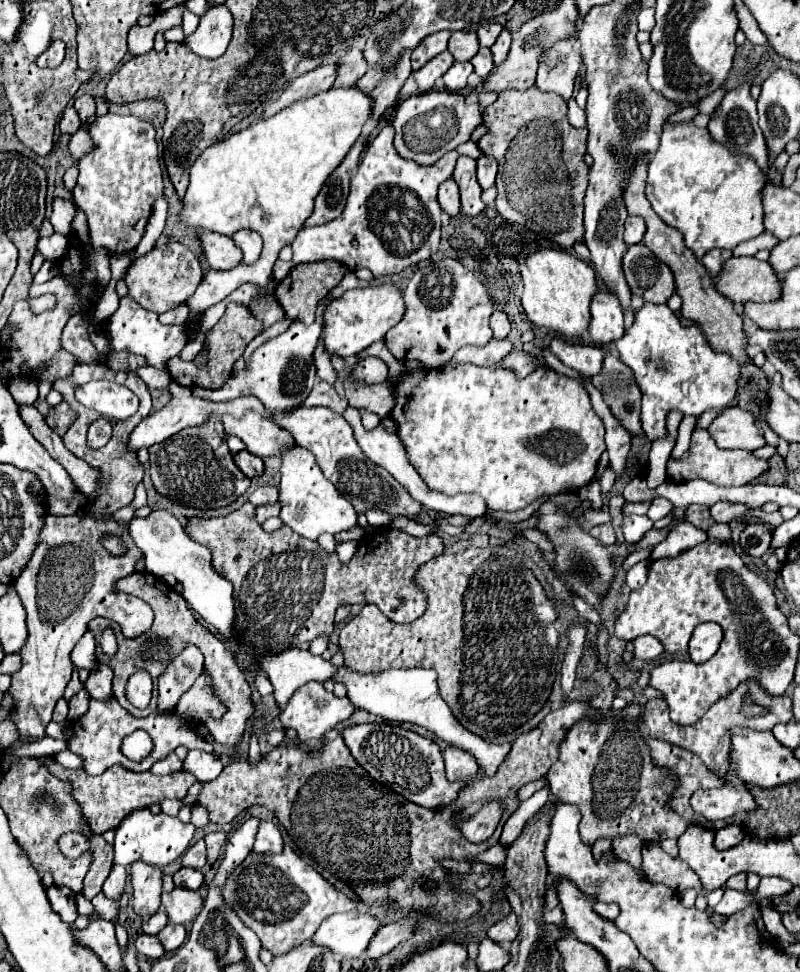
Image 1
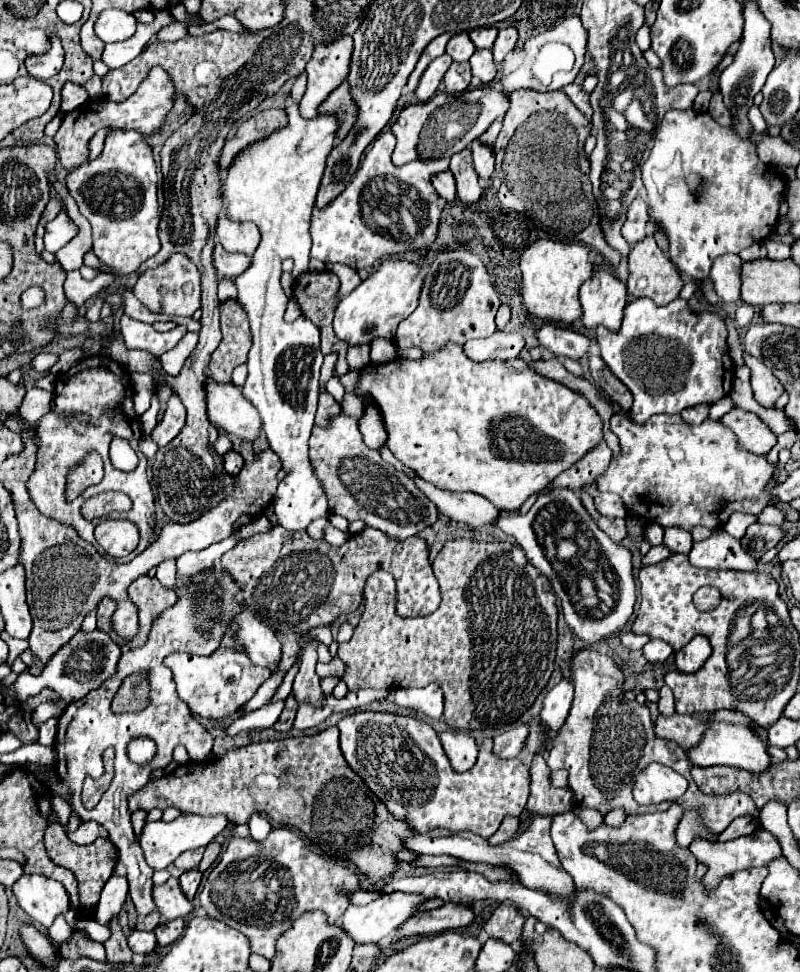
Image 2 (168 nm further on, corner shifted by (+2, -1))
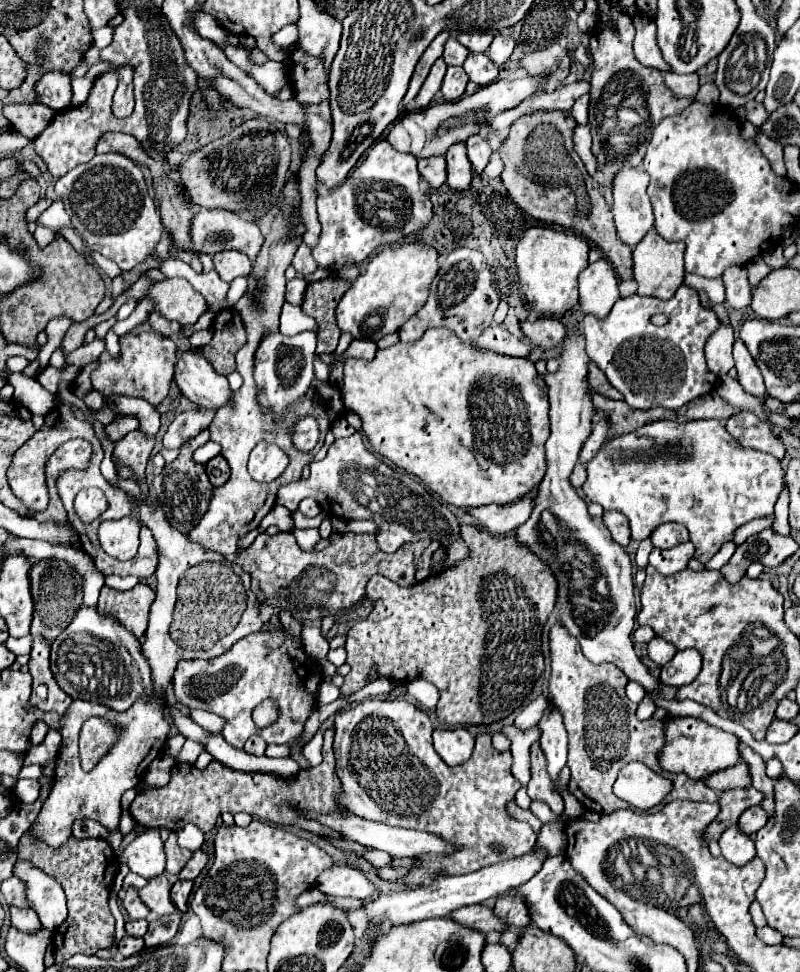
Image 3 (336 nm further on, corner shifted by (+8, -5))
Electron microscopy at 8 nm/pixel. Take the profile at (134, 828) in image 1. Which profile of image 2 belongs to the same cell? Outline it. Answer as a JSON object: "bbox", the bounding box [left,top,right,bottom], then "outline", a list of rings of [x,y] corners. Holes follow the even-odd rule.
{"bbox":[140,814,228,870],"outline":[[[180,814],[174,822],[150,822],[144,826],[140,848],[146,856],[146,862],[152,870],[164,870],[168,864],[172,864],[182,852],[194,850],[200,846],[208,846],[228,824],[222,816],[194,816],[194,814]]]}

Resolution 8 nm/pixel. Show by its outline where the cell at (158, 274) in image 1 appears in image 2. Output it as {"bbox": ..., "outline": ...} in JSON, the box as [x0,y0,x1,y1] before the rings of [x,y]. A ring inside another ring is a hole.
{"bbox":[134,254,200,316],"outline":[[[174,254],[170,256],[168,262],[160,264],[158,268],[148,270],[146,274],[142,274],[134,286],[134,296],[152,312],[164,312],[164,314],[172,314],[172,316],[192,316],[198,308],[200,308],[200,274],[198,268],[190,262],[190,258],[182,258],[182,254]]]}

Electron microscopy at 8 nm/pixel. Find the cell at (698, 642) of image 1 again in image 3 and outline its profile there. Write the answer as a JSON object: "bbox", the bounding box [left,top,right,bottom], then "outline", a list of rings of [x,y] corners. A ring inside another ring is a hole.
{"bbox":[660,650,700,686],"outline":[[[680,650],[674,654],[674,658],[662,668],[660,672],[660,680],[668,686],[686,686],[690,682],[694,682],[694,678],[700,672],[700,652],[698,650]]]}

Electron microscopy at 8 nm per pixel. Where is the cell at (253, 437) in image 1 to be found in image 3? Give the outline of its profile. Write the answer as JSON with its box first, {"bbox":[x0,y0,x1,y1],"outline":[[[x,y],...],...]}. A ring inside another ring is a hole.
{"bbox":[176,352,232,410],"outline":[[[186,352],[176,362],[176,382],[182,394],[202,410],[218,410],[232,404],[232,390],[226,376],[214,372],[212,364],[194,352]]]}

